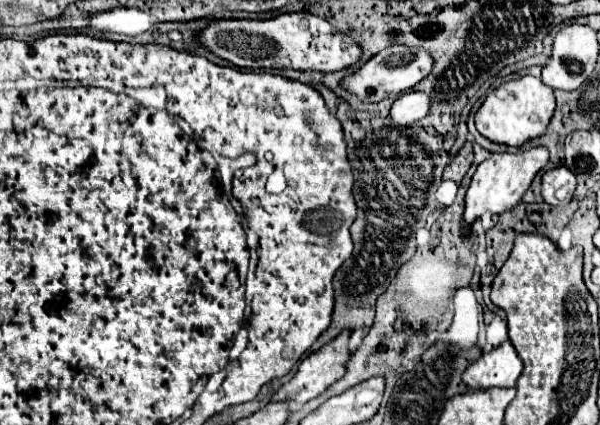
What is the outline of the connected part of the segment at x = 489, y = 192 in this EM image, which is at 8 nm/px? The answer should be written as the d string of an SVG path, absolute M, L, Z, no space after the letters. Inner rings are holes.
M529 147L529 149L515 151L515 153L493 153L489 159L485 159L477 167L477 171L471 179L471 185L467 189L467 195L465 195L465 211L463 211L463 219L461 219L463 233L469 235L473 223L485 211L489 211L491 215L501 215L505 211L511 211L517 203L521 203L533 177L537 175L539 169L545 167L547 161L549 161L549 153L545 147Z

